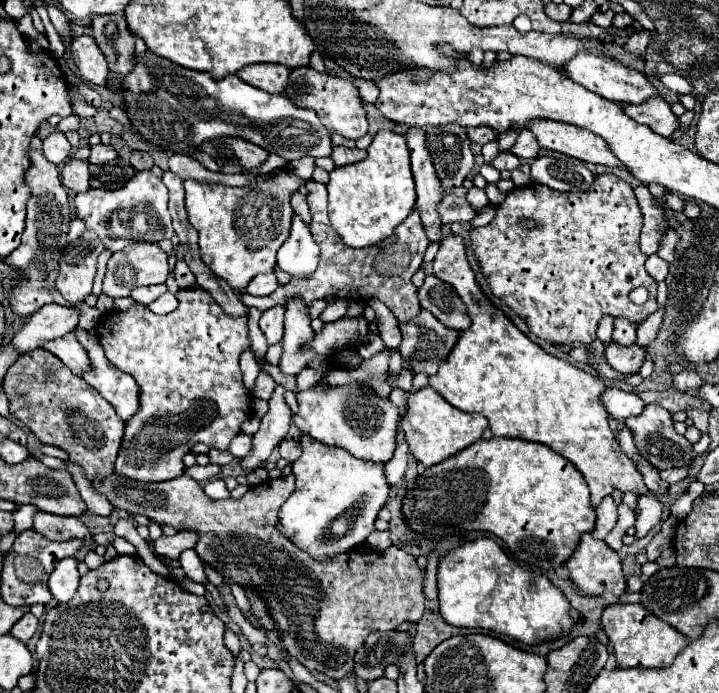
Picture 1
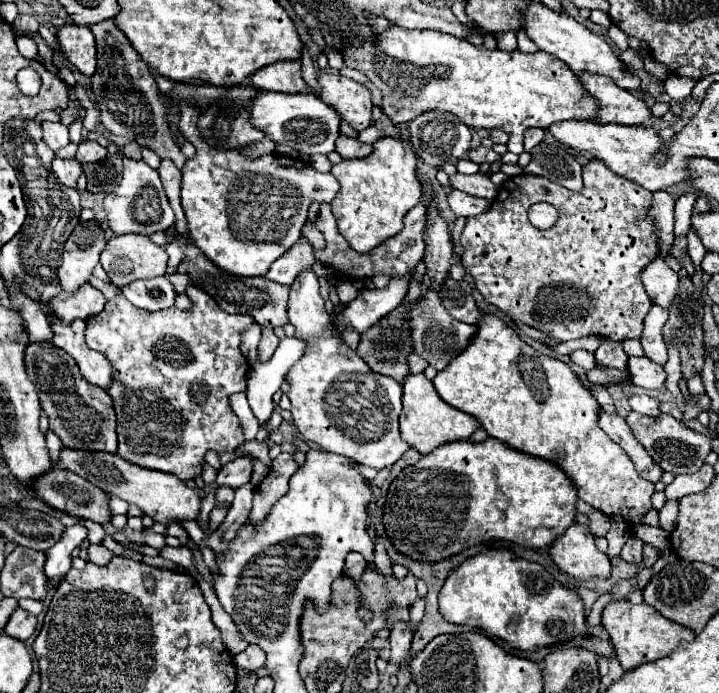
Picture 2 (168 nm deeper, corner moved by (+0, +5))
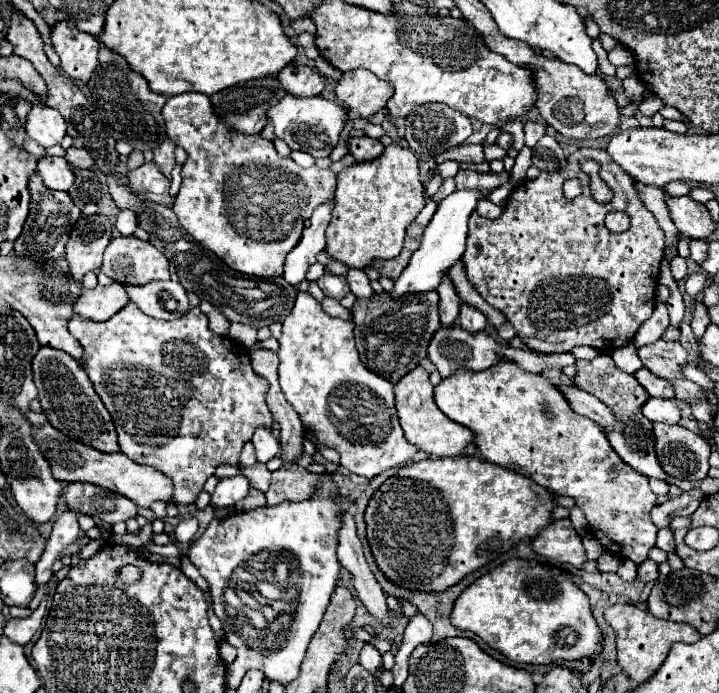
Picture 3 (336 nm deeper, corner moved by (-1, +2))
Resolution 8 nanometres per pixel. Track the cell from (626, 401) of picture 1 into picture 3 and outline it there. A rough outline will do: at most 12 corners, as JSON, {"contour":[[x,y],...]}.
{"contour":[[648,398],[642,414],[652,422],[678,424],[672,400]]}

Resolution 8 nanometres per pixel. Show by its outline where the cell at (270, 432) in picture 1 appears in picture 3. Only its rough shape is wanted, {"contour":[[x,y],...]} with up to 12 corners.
{"contour":[[242,474],[222,478],[212,494],[212,506],[240,502],[250,490]]}

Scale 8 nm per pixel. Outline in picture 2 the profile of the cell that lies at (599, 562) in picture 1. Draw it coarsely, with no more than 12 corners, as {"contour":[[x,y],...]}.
{"contour":[[573,523],[549,545],[575,579],[609,577],[611,563],[587,525]]}

